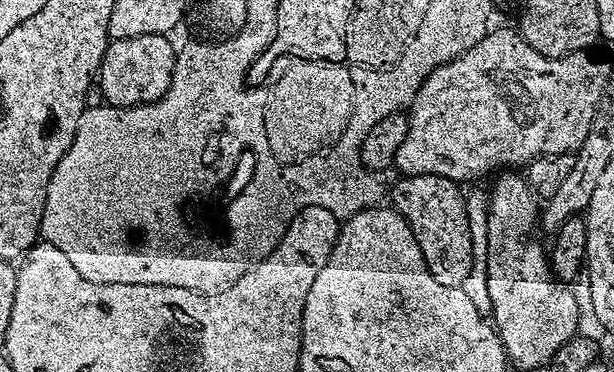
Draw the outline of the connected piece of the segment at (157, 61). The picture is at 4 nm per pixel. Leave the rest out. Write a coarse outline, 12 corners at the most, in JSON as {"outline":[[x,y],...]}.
{"outline":[[165,35],[110,39],[96,83],[111,107],[154,103],[172,85]]}

